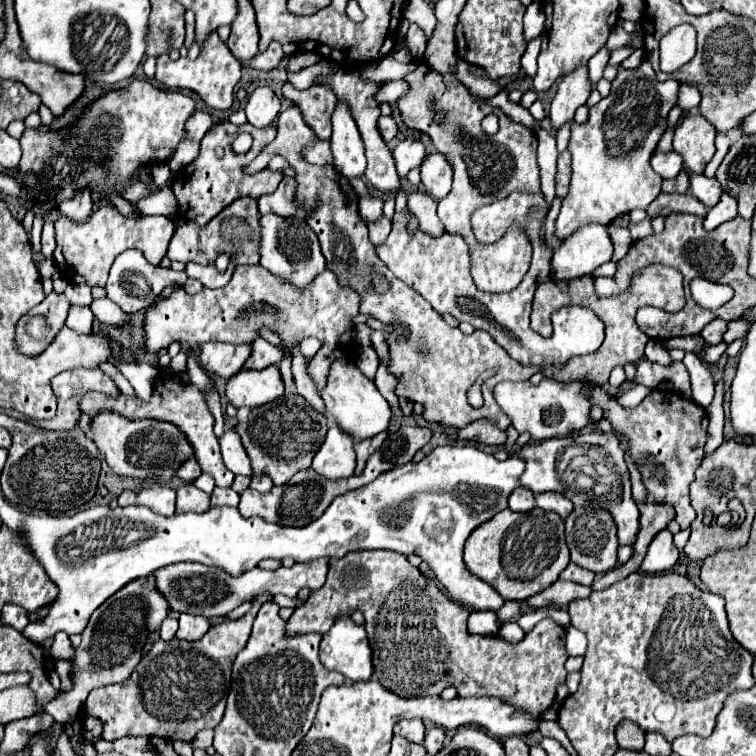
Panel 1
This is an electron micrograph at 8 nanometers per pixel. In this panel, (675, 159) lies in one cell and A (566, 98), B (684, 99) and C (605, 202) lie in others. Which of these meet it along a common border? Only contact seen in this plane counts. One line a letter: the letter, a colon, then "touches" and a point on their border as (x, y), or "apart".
A: apart
B: apart
C: touches (653, 169)

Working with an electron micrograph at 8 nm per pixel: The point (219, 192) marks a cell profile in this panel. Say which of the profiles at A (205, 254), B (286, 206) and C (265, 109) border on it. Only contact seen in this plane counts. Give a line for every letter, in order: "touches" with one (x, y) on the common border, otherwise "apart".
A: touches (219, 212)
B: touches (272, 191)
C: touches (257, 127)

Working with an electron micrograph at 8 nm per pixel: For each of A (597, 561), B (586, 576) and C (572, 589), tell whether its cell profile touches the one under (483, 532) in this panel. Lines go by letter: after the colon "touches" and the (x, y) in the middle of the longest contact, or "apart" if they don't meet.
A: touches (566, 541)
B: touches (563, 570)
C: touches (543, 590)

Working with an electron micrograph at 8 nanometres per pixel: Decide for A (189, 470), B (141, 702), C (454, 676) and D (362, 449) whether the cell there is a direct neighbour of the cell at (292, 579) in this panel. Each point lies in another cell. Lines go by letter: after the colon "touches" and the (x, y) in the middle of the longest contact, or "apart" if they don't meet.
A: apart
B: touches (219, 619)
C: touches (325, 577)
D: apart

